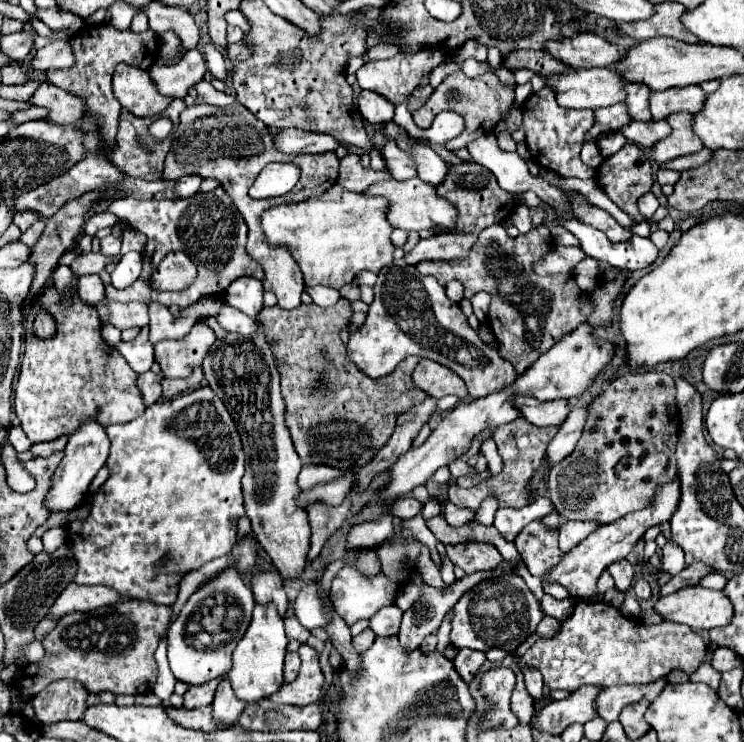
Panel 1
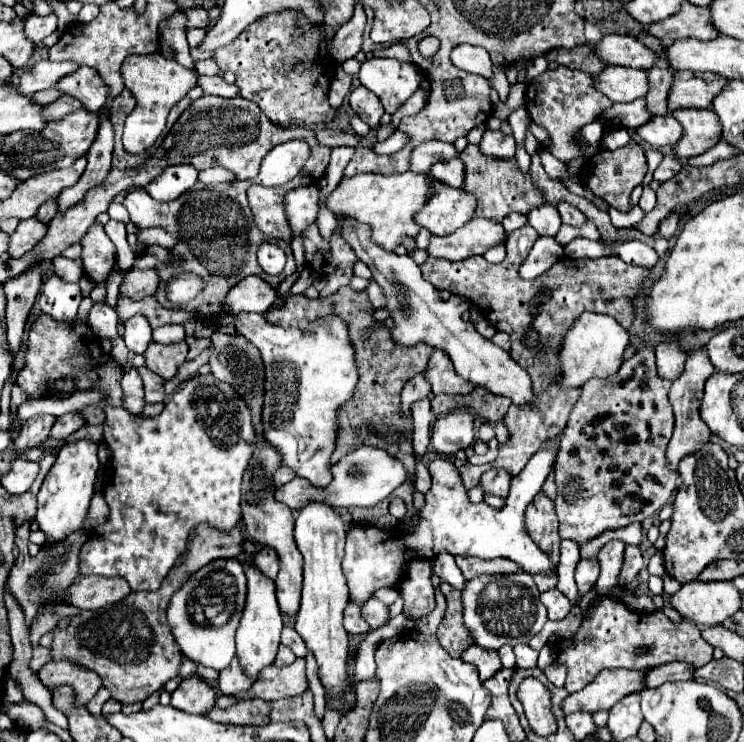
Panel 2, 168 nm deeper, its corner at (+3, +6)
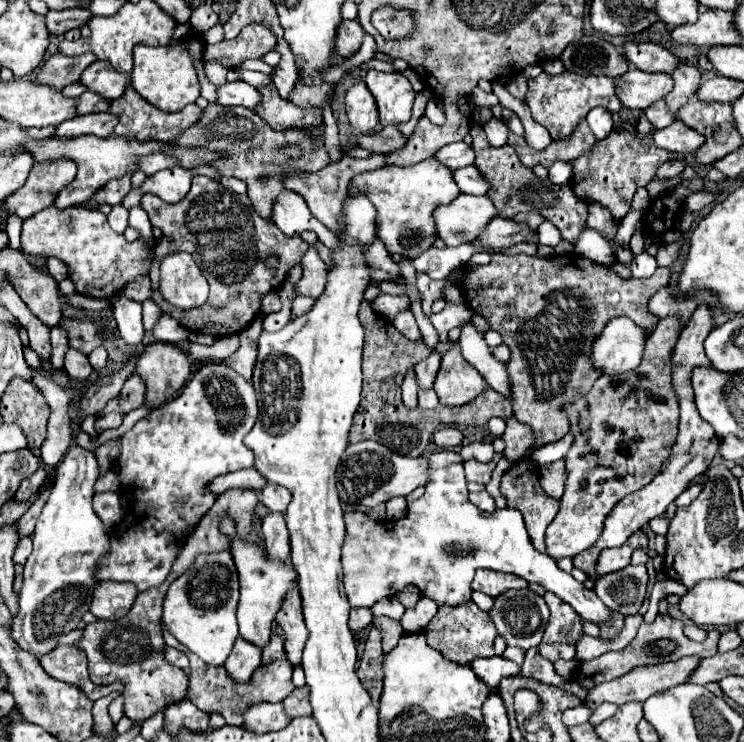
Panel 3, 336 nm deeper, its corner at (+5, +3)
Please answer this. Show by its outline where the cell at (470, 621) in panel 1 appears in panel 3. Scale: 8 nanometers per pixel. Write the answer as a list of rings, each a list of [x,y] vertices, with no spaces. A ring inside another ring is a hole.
[[[531,588],[525,590],[507,590],[499,594],[499,598],[493,598],[493,608],[489,610],[489,616],[499,632],[499,636],[505,638],[507,646],[519,646],[523,650],[535,648],[541,644],[545,626],[549,622],[549,608],[545,600],[535,594]]]

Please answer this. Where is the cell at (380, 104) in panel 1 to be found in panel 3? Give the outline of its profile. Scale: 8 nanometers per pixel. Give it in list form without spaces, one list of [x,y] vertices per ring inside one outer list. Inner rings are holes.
[[[357,82],[355,86],[349,88],[345,96],[345,106],[347,106],[347,116],[351,126],[357,132],[371,132],[379,124],[379,114],[377,114],[377,104],[367,90],[365,82]]]

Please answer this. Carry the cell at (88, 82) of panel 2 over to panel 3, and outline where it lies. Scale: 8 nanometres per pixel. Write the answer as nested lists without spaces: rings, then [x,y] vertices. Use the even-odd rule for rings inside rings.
[[[101,60],[87,66],[87,70],[79,78],[81,86],[99,94],[105,100],[119,98],[129,82],[131,82],[129,74],[119,74],[107,62],[101,62]]]

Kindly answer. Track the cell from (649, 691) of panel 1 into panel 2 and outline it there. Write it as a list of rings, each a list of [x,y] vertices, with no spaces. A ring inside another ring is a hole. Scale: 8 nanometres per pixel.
[[[669,663],[669,665],[651,669],[647,673],[645,685],[659,687],[661,683],[667,683],[667,681],[689,681],[693,679],[693,673],[695,673],[695,667],[691,663]]]

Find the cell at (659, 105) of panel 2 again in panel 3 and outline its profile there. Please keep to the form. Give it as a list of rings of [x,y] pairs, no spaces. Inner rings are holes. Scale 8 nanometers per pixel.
[[[679,64],[675,68],[675,72],[671,72],[671,78],[675,80],[675,86],[673,86],[673,90],[663,100],[667,104],[667,110],[677,112],[695,94],[703,74],[697,68],[693,68],[693,66]]]

